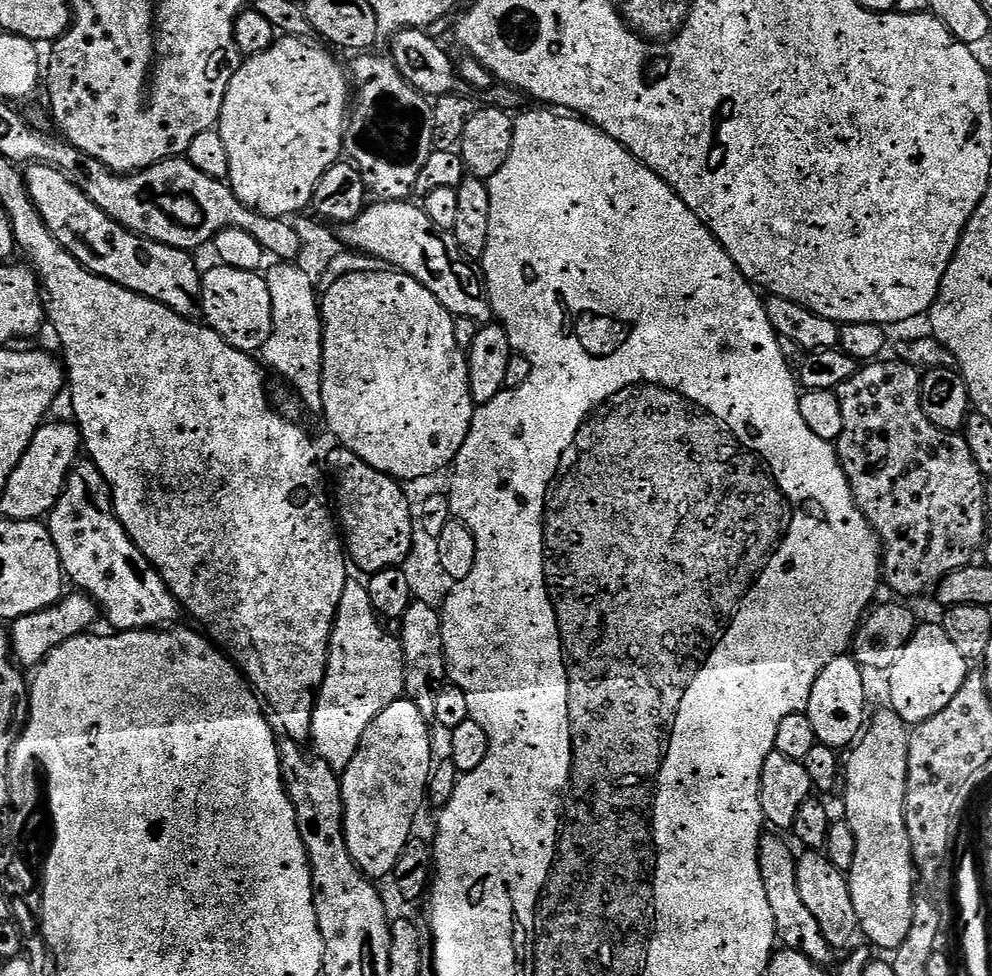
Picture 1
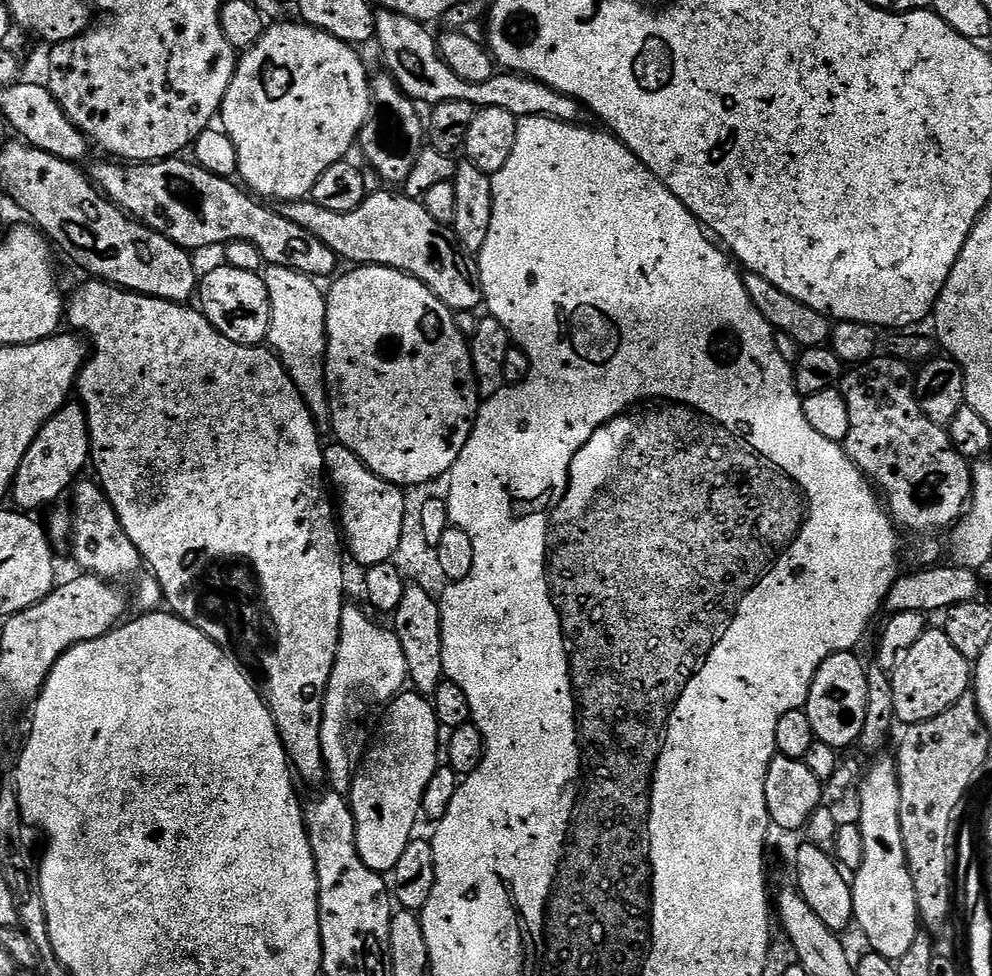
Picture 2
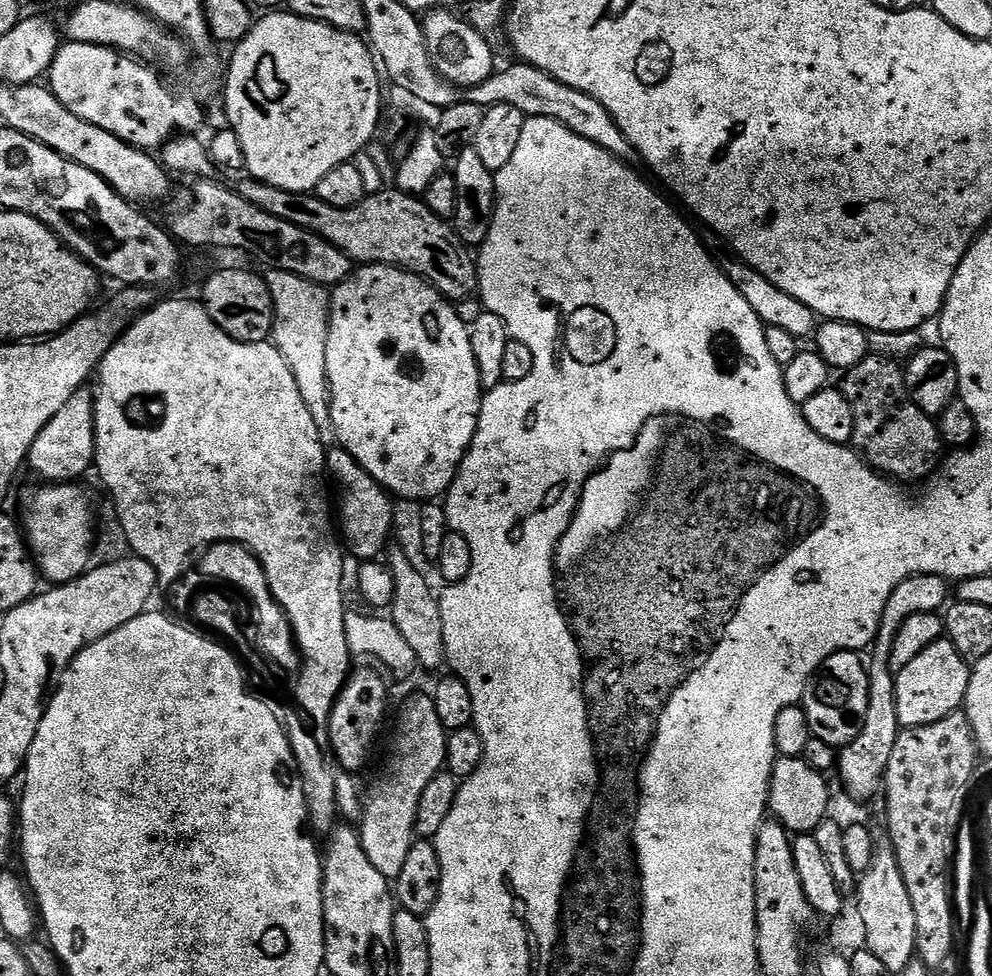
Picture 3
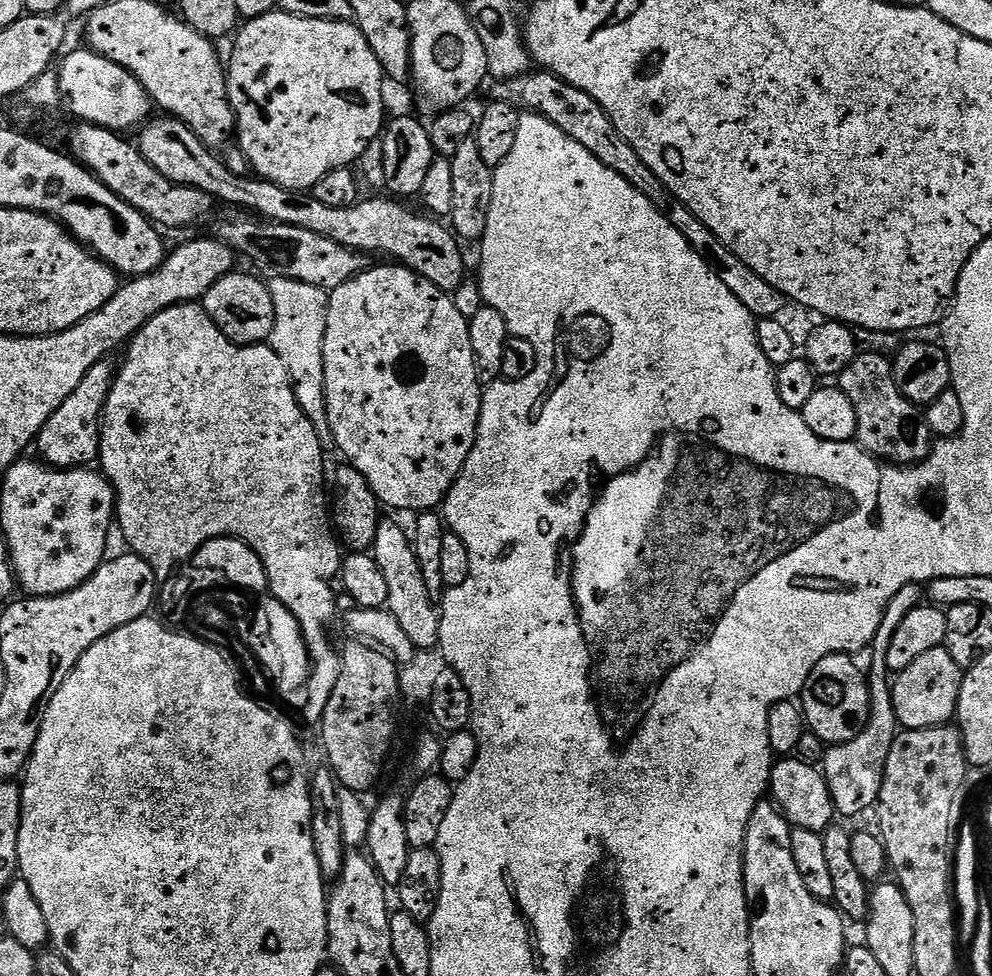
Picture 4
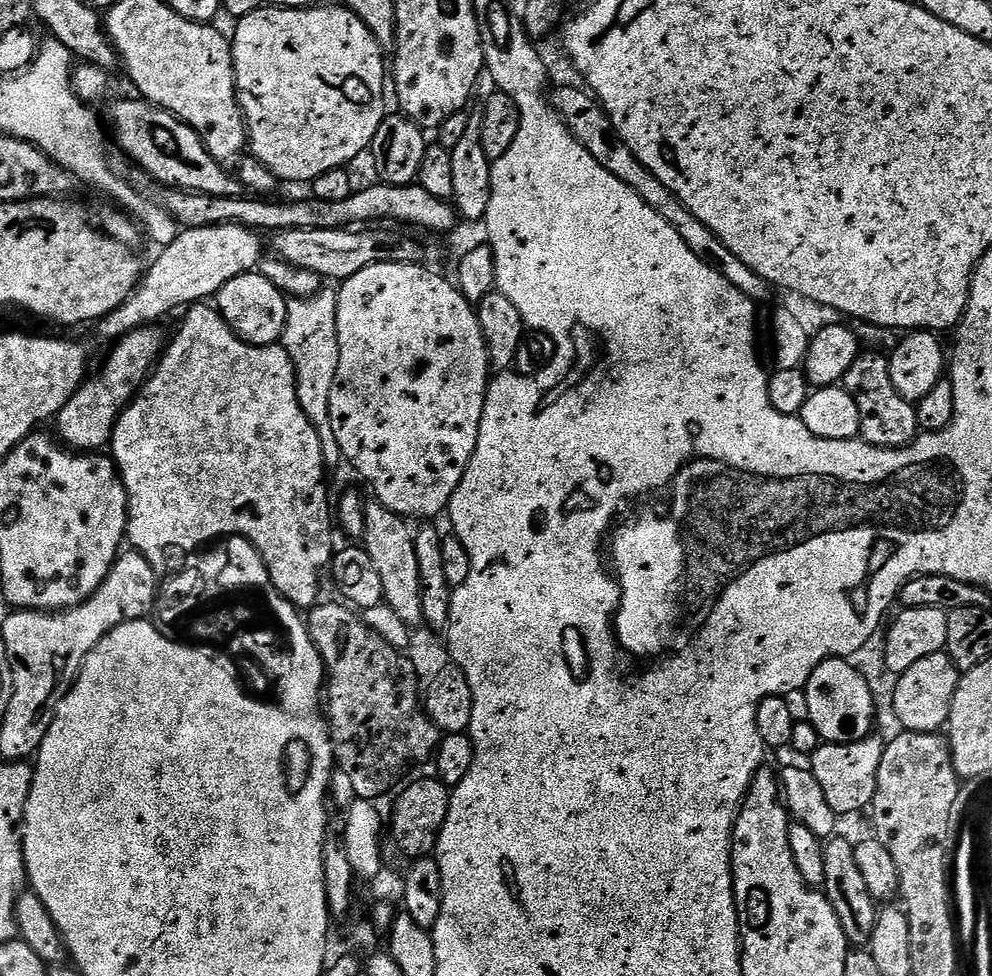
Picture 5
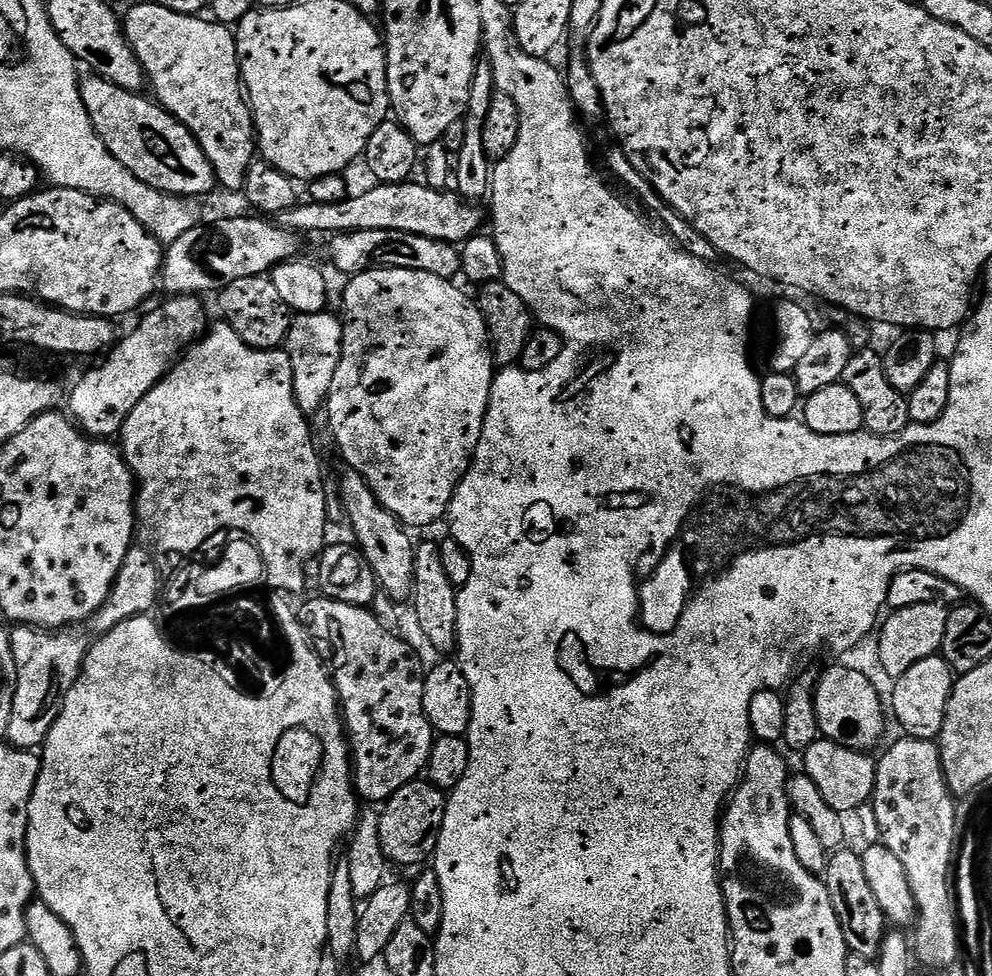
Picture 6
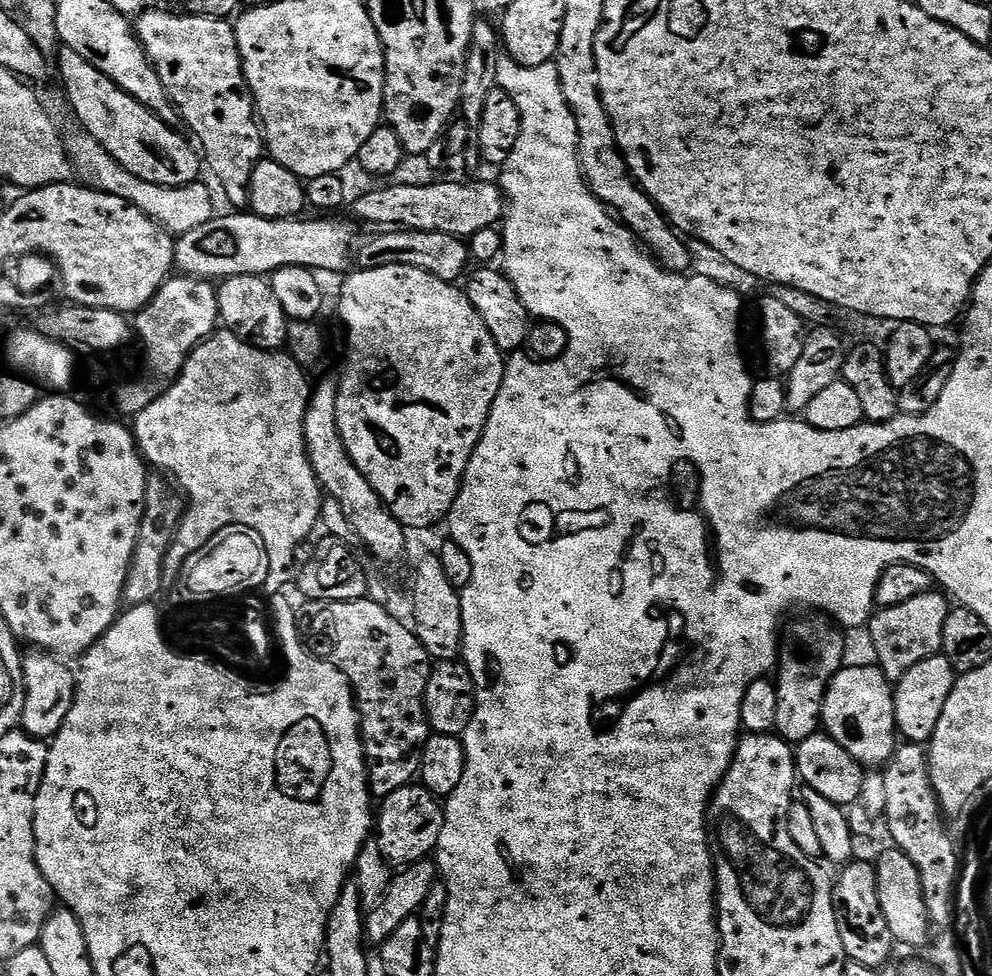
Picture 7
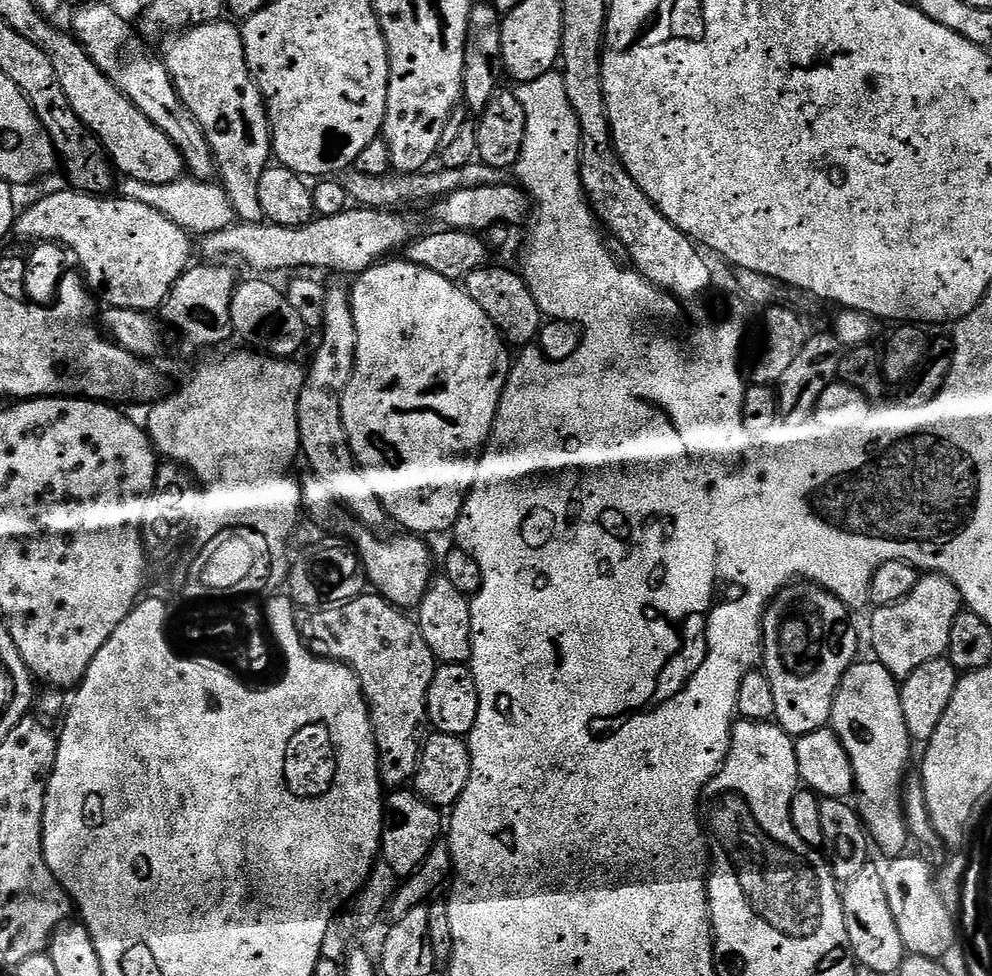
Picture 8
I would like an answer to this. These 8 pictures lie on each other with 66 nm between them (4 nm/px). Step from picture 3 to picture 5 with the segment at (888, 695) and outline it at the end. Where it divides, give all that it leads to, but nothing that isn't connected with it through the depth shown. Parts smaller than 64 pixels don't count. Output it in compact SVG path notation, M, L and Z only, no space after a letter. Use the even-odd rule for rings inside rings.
M873 734L864 740L855 740L849 744L821 743L820 747L810 756L810 767L814 778L818 778L818 786L822 786L822 794L826 794L826 802L830 802L830 810L834 810L837 817L852 816L871 805L874 790L878 786L878 766L882 762L885 741L879 740L879 735Z

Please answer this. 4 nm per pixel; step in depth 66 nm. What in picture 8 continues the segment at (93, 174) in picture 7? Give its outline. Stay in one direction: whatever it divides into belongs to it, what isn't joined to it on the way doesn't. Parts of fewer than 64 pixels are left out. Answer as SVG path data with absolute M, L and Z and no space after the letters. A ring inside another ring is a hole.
M181 178L165 184L151 184L129 179L125 179L123 183L119 192L123 199L142 202L142 206L150 206L158 210L158 214L166 214L170 222L200 238L210 235L211 232L229 228L236 220L236 212L230 206L230 198L226 190L216 182Z

